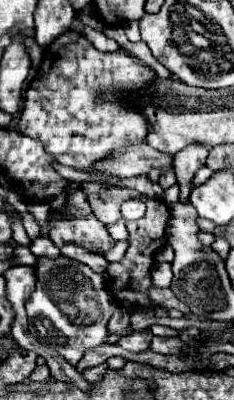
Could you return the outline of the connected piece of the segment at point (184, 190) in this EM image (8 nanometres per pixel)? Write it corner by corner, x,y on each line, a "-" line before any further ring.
190,145
188,149
182,149
174,155
174,175
176,183
180,187
180,203
188,205
188,195
192,191
192,179
196,171
206,163
208,147
204,145

